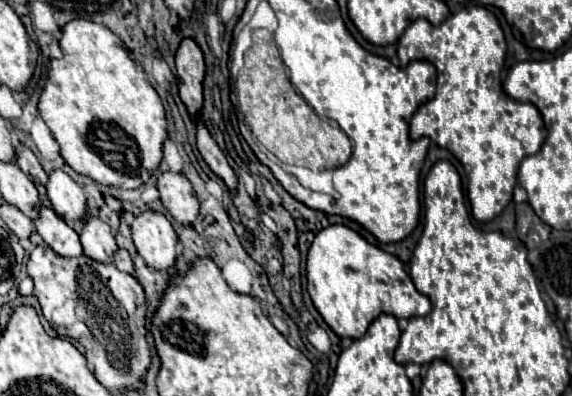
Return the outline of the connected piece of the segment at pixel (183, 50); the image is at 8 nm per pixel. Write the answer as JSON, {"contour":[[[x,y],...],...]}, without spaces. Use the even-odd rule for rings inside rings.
{"contour":[[[193,38],[181,40],[181,44],[175,52],[175,64],[177,64],[179,96],[195,120],[195,116],[199,116],[199,110],[203,104],[205,62],[203,62],[203,52]]]}

